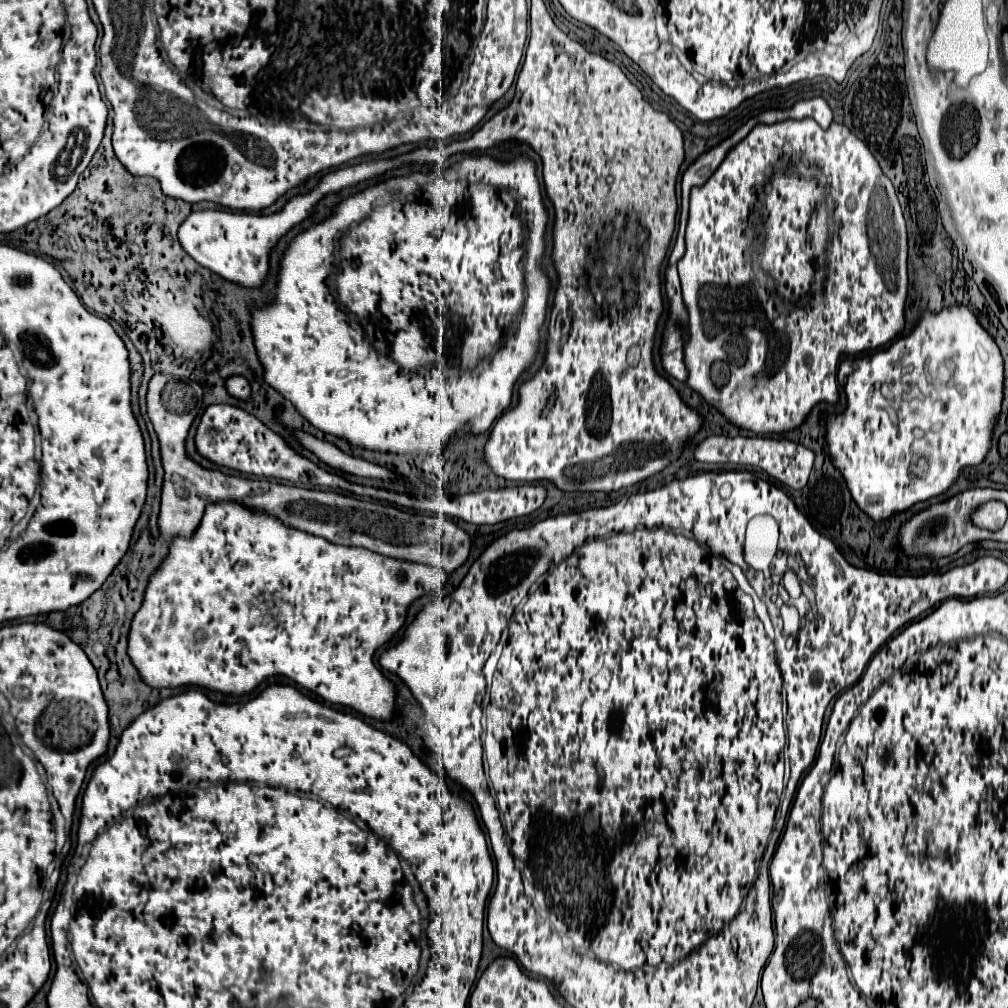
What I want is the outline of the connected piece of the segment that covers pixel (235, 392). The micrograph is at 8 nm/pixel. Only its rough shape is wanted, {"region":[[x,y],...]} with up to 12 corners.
{"region":[[232,376],[226,388],[232,396],[246,400],[250,384],[242,376]]}

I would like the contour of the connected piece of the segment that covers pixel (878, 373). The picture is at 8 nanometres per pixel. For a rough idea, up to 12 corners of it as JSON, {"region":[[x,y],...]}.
{"region":[[968,306],[840,362],[826,452],[876,522],[982,464],[1004,360]]}

